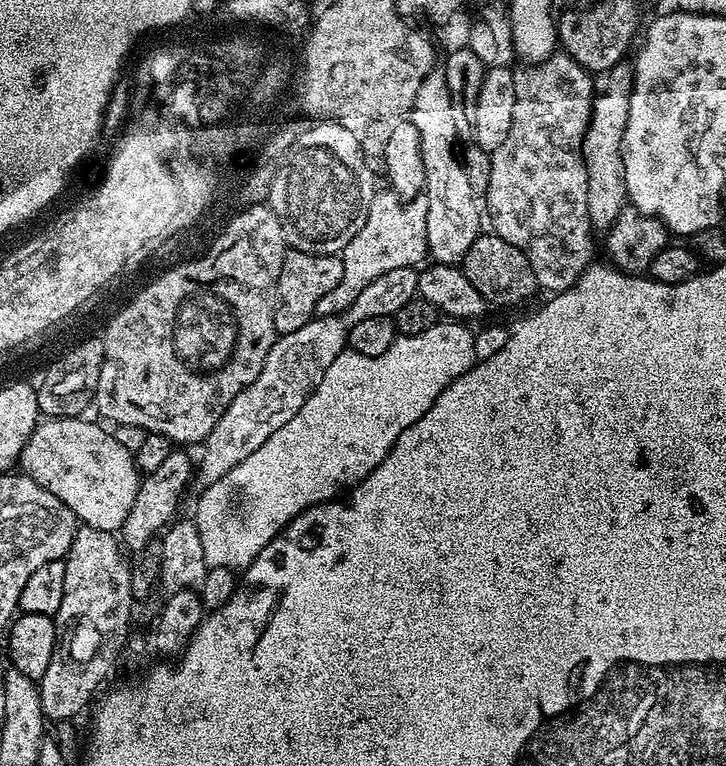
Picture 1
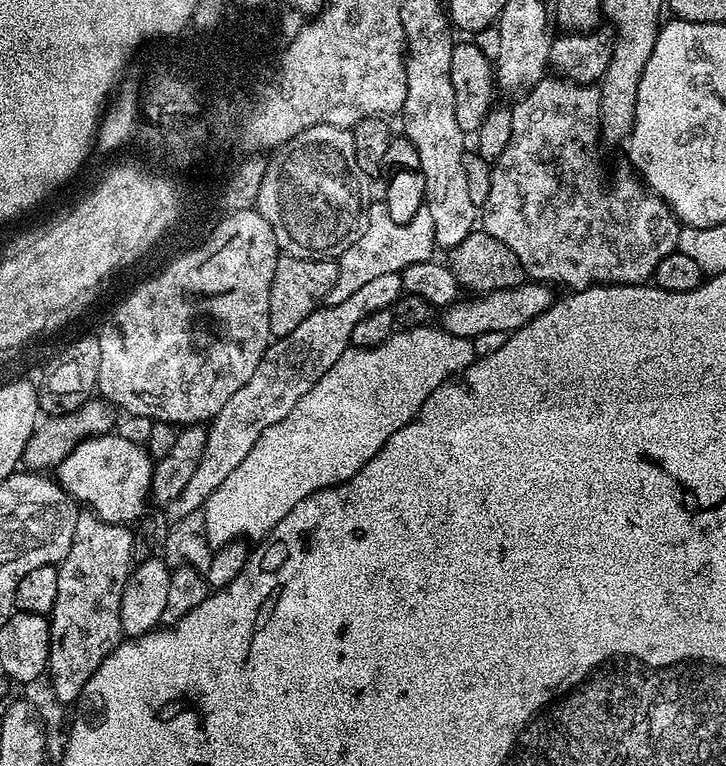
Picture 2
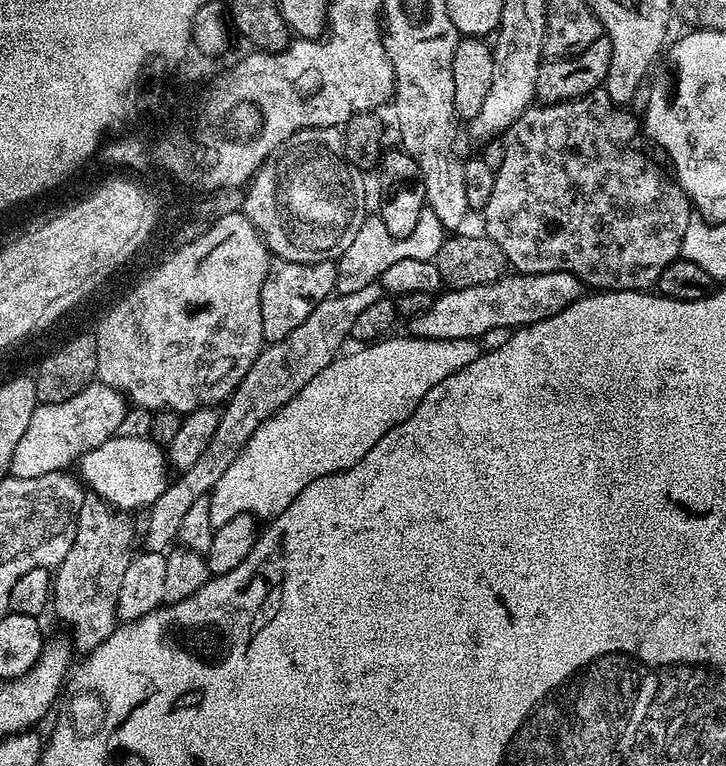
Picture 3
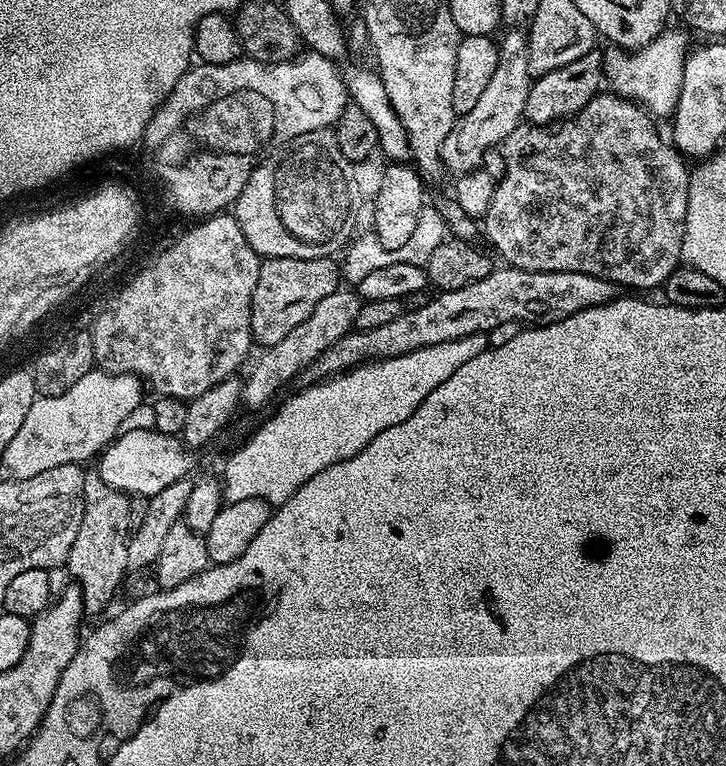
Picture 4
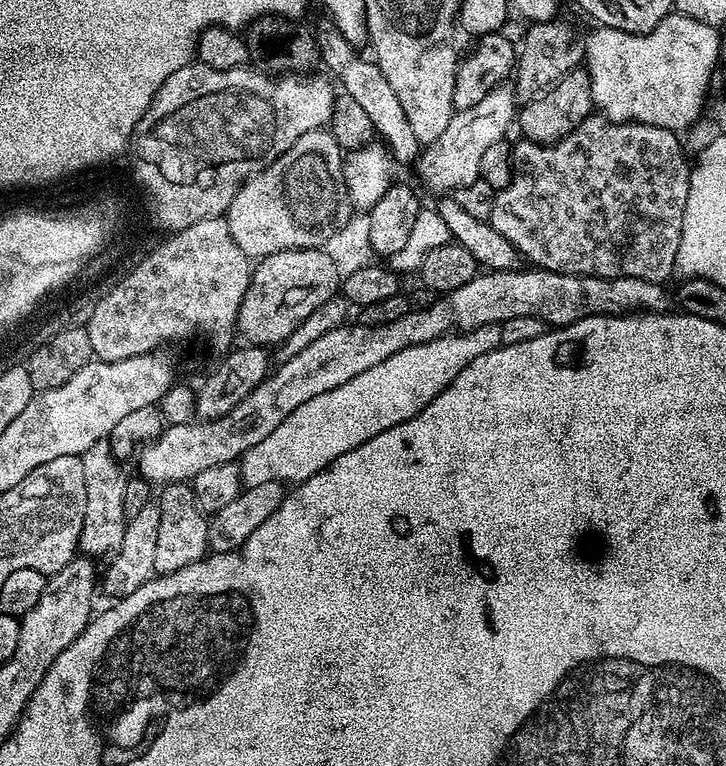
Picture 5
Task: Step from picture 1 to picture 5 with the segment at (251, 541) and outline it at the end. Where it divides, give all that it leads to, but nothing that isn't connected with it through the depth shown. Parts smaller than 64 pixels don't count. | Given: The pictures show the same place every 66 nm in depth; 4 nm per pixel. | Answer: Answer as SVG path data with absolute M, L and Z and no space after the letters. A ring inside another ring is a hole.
M486 324L481 328L475 328L472 332L463 334L449 334L434 338L432 342L422 342L418 346L410 346L406 350L398 350L398 354L390 354L386 362L378 362L378 366L370 366L370 370L358 374L358 378L350 378L350 382L342 382L334 390L326 390L326 394L318 394L318 398L310 398L310 402L302 402L298 410L294 410L258 446L254 446L244 453L239 461L242 480L245 485L257 484L258 482L270 482L279 480L281 482L299 482L308 480L318 470L330 466L334 458L342 458L350 450L370 442L374 434L382 434L382 430L390 430L390 426L398 426L410 418L414 418L431 400L442 390L458 378L458 374L474 358L482 358L490 350L500 347L500 330L495 324Z

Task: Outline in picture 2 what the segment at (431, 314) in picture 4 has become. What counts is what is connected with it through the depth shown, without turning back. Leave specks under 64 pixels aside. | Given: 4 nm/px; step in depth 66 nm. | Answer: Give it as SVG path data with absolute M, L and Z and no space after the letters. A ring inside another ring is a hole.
M525 282L510 290L494 290L468 298L472 300L461 298L443 309L443 331L449 336L461 336L467 340L472 340L478 334L490 334L490 330L498 330L505 334L517 332L522 326L538 318L538 314L550 310L554 303L552 292L553 289L543 282Z

